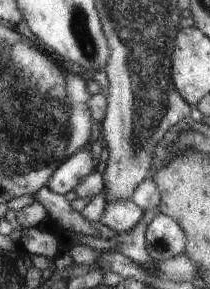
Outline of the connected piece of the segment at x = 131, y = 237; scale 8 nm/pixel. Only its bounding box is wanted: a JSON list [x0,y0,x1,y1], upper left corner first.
[111,208,159,270]

